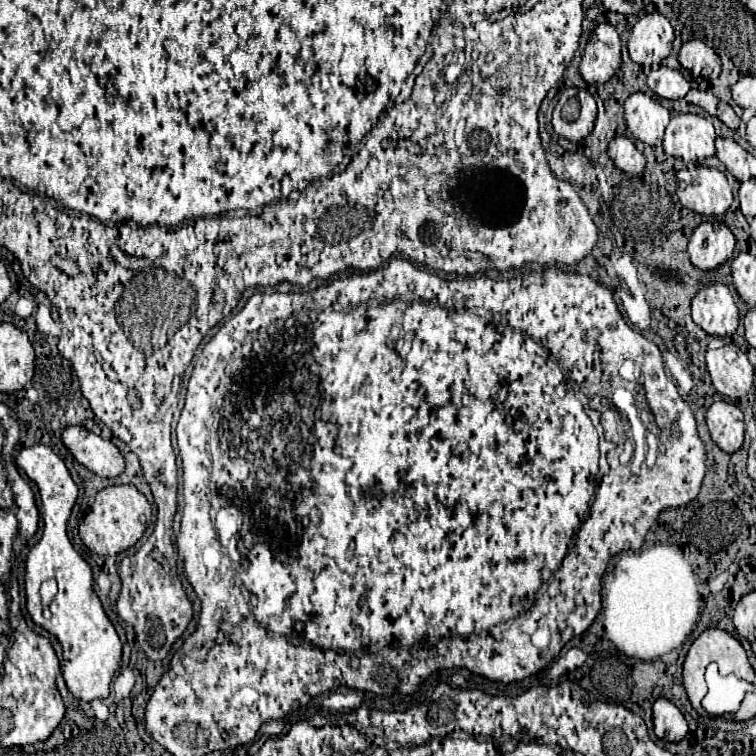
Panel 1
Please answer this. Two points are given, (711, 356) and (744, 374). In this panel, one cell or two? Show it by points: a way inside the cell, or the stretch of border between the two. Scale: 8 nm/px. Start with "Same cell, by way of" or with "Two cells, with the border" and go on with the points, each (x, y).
Same cell, by way of (744, 375)

